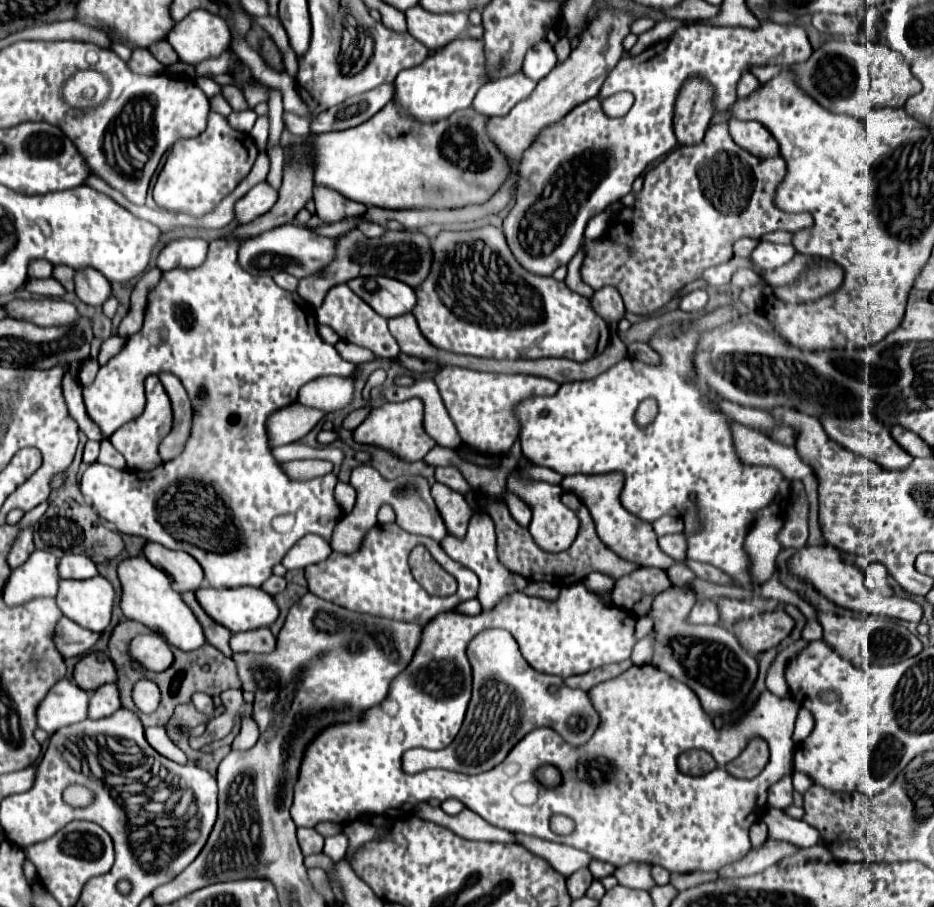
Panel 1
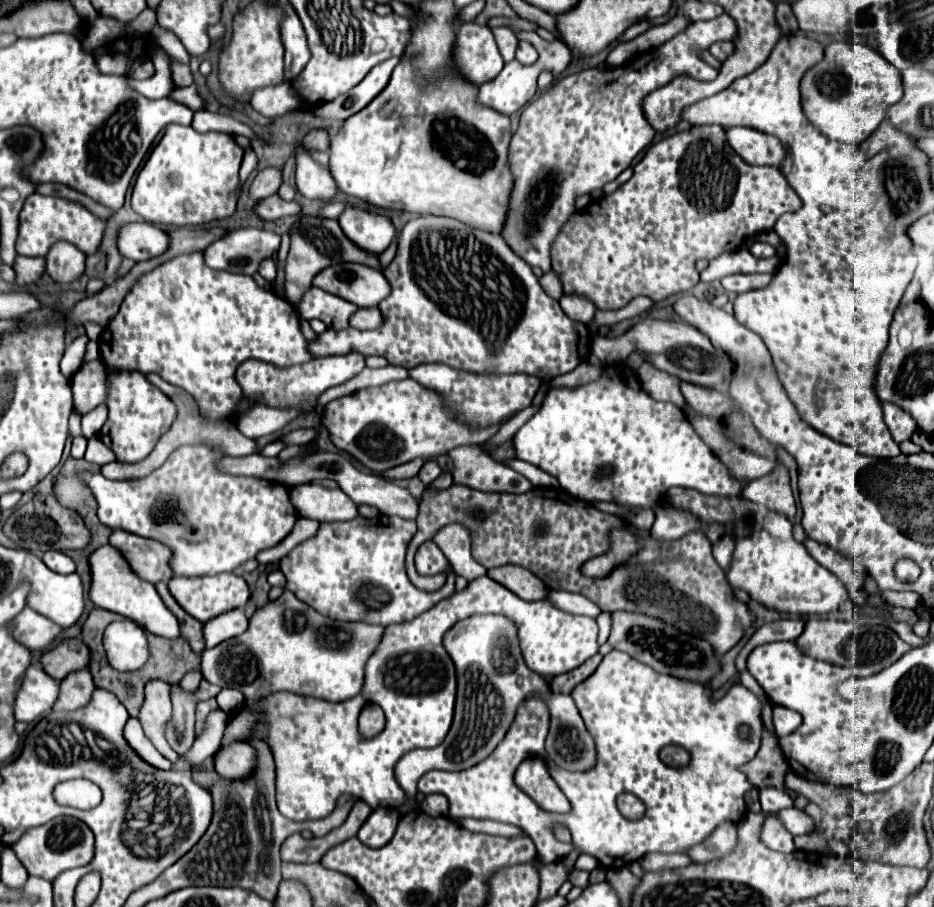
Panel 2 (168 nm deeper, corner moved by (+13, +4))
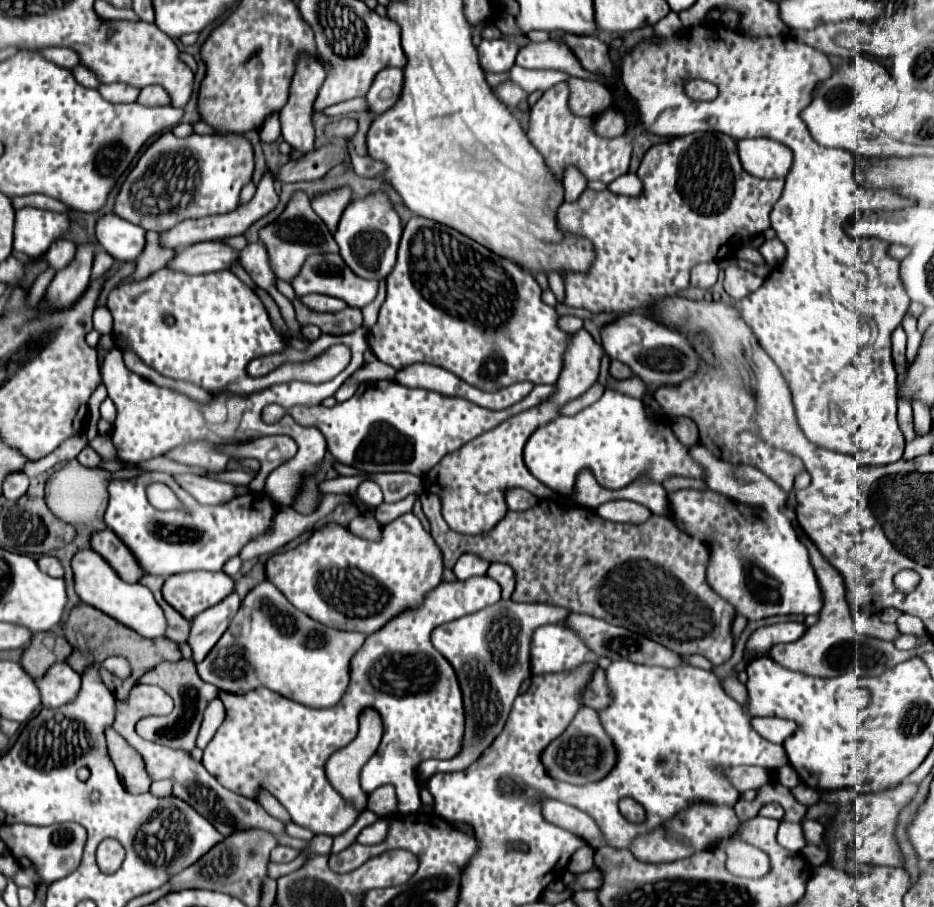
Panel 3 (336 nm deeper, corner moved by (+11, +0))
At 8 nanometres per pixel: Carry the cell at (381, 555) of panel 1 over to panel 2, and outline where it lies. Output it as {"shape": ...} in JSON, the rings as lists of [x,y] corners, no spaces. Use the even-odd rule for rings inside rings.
{"shape":[[[356,517],[352,521],[336,521],[336,523],[320,523],[320,531],[308,539],[308,543],[300,543],[292,555],[286,555],[280,561],[280,571],[286,575],[286,589],[292,591],[300,601],[308,603],[318,613],[332,617],[336,621],[364,621],[374,625],[392,625],[412,621],[416,615],[434,607],[440,599],[450,597],[454,593],[454,573],[446,567],[438,569],[448,571],[448,581],[432,593],[418,591],[408,575],[406,575],[406,549],[410,539],[416,535],[416,521],[388,517],[382,519],[364,519]]]}

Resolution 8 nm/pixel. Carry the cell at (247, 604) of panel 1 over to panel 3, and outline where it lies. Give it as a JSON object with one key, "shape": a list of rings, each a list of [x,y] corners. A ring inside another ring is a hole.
{"shape":[[[192,571],[172,575],[162,587],[164,599],[186,619],[194,619],[202,611],[218,605],[232,591],[234,581],[224,571]]]}

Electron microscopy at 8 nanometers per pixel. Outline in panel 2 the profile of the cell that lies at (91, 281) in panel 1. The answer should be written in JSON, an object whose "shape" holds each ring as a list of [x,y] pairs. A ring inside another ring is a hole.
{"shape":[[[54,243],[46,257],[46,273],[58,283],[72,283],[84,273],[86,255],[70,243]]]}

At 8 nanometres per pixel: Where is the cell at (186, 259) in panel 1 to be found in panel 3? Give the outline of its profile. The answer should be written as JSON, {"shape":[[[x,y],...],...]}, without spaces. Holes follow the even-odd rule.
{"shape":[[[104,215],[96,223],[96,237],[100,245],[122,263],[136,261],[146,245],[146,229],[124,221],[118,215]]]}

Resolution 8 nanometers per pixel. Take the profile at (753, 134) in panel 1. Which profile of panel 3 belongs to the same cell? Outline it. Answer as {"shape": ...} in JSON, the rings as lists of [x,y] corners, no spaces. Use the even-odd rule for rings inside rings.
{"shape":[[[740,139],[742,167],[754,177],[784,177],[792,167],[792,151],[774,139]]]}

